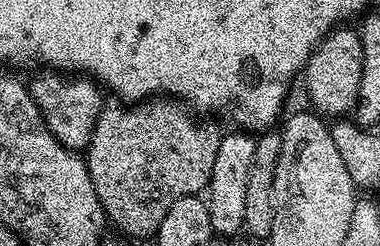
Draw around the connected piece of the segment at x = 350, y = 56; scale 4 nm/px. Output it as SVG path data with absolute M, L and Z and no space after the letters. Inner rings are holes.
M335 28L325 34L314 51L310 53L304 67L306 94L319 115L338 120L349 115L358 104L360 76L364 65L364 52L360 52L360 36L357 29Z

